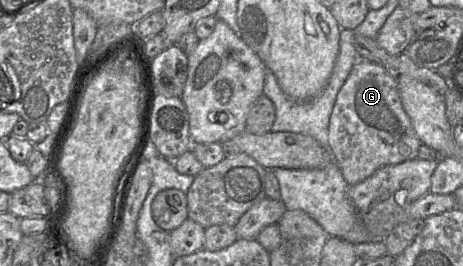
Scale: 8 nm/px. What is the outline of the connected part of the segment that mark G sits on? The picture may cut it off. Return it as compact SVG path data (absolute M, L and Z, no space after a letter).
M358 59L337 94L328 142L349 186L364 181L383 166L416 159L422 142L402 106L396 75L377 63Z

